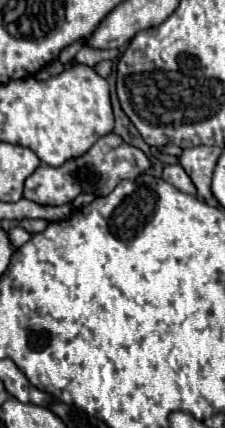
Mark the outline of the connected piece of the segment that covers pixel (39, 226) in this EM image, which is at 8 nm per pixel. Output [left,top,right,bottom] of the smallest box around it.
[19,219,48,234]

